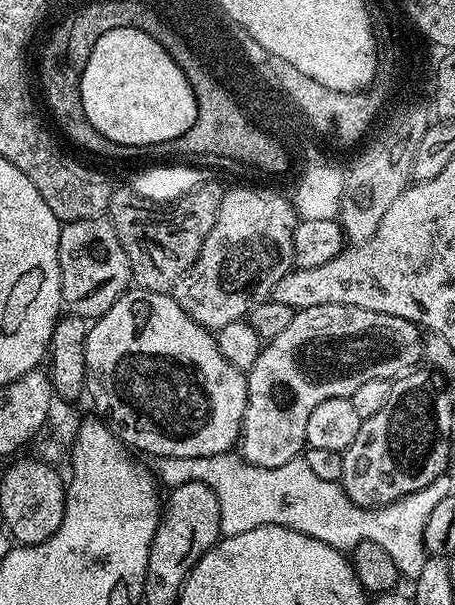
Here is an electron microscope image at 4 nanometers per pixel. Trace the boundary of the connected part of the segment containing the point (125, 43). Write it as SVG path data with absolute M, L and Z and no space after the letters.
M117 27L100 37L92 49L88 63L80 71L79 91L82 94L83 114L104 137L120 145L150 146L168 142L192 129L197 121L197 103L190 82L184 77L180 65L148 33L129 27Z

